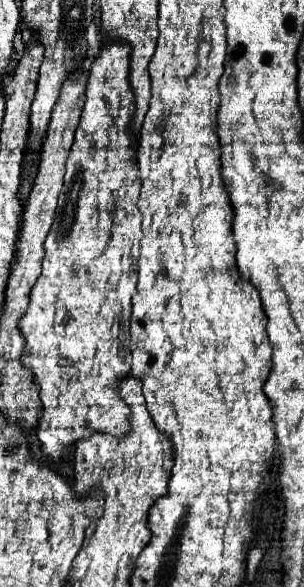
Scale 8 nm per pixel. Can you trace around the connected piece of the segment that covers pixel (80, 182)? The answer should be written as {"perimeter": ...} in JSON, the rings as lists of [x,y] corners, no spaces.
{"perimeter":[[[122,40],[106,42],[102,46],[98,58],[92,62],[92,68],[90,68],[90,78],[88,78],[88,88],[86,88],[86,104],[84,104],[82,118],[80,118],[78,130],[76,130],[76,140],[74,140],[70,156],[66,160],[66,176],[64,176],[64,186],[60,190],[56,218],[54,218],[54,224],[52,224],[52,228],[50,228],[50,232],[46,236],[46,242],[44,242],[46,254],[44,254],[44,260],[42,260],[42,274],[40,274],[40,278],[36,280],[36,284],[34,284],[34,288],[30,292],[30,306],[28,306],[26,314],[20,318],[20,326],[18,326],[20,334],[26,340],[20,362],[22,362],[24,368],[30,368],[30,372],[34,376],[34,384],[40,388],[40,400],[42,400],[42,406],[44,406],[42,418],[38,422],[40,450],[42,450],[42,456],[48,458],[52,464],[68,462],[68,458],[70,458],[68,448],[74,446],[80,440],[90,438],[94,432],[106,432],[106,434],[112,434],[112,436],[118,436],[118,438],[126,436],[126,432],[130,432],[130,420],[128,420],[130,408],[120,398],[118,386],[126,376],[130,376],[130,350],[128,350],[130,332],[128,332],[128,328],[130,328],[132,296],[136,294],[138,256],[140,256],[140,238],[142,238],[142,230],[140,230],[142,214],[140,214],[140,210],[136,206],[138,194],[140,194],[140,188],[142,188],[142,178],[140,178],[138,164],[136,164],[138,140],[136,140],[136,136],[132,134],[132,128],[130,128],[132,118],[134,118],[134,110],[136,110],[136,100],[134,100],[134,94],[132,94],[132,88],[130,88],[128,74],[130,74],[130,46],[126,42],[122,42]]]}

